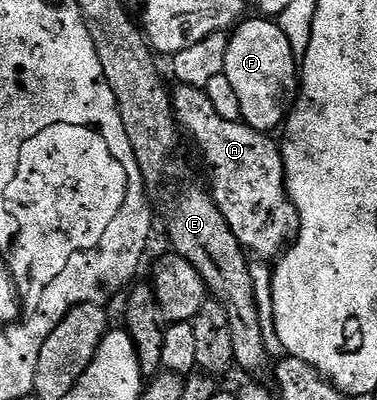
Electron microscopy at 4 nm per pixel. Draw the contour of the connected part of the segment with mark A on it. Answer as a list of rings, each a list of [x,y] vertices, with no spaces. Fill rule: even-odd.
[[[178,84],[172,99],[179,129],[194,139],[203,162],[214,168],[208,188],[232,234],[255,257],[267,262],[281,257],[300,230],[300,214],[286,193],[281,147],[267,133],[252,130],[241,120],[220,118],[203,89]]]

